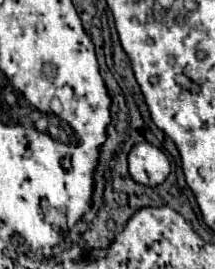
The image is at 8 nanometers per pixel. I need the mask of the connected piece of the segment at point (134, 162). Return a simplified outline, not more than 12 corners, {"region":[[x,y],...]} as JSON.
{"region":[[147,141],[129,151],[131,179],[159,185],[169,175],[165,153]]}

